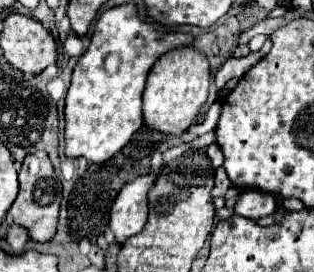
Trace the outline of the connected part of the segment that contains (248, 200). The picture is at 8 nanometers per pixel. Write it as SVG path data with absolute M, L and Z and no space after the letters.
M245 190L235 204L235 214L257 220L263 216L269 216L277 210L275 198L271 194L265 192L257 192L257 190Z

